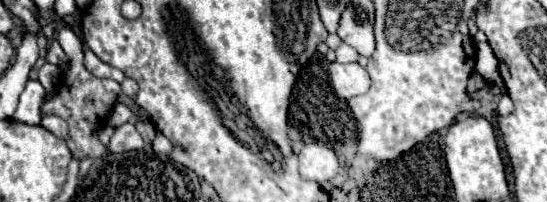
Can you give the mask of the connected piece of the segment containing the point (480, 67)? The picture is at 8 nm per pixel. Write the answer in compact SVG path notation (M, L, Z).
M487 42L483 44L477 44L477 58L475 58L475 70L483 76L483 78L493 78L495 82L501 82L501 90L505 92L505 86L503 86L503 80L499 76L499 70L497 70L497 60L495 60L495 54L491 52L491 46Z

